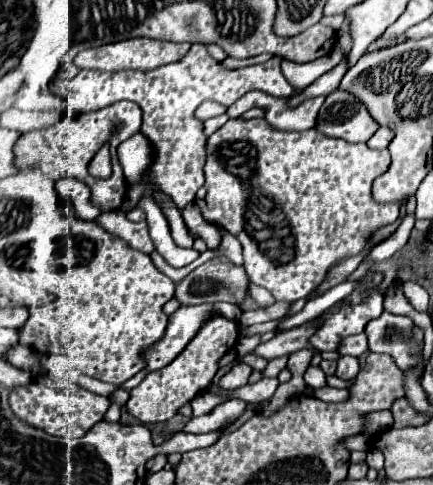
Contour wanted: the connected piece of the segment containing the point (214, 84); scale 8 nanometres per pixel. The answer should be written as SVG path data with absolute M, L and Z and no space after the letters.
M194 43L190 51L176 63L162 65L152 71L80 71L66 89L64 105L74 113L88 113L104 109L116 101L134 101L142 109L142 133L152 145L154 161L140 183L128 187L122 211L138 206L142 197L154 197L154 189L172 199L182 209L194 201L196 191L204 185L204 163L206 163L206 133L204 121L194 117L194 111L202 101L217 101L227 107L248 91L264 91L274 97L290 95L292 85L280 71L280 57L254 67L226 69L218 63L202 43Z

